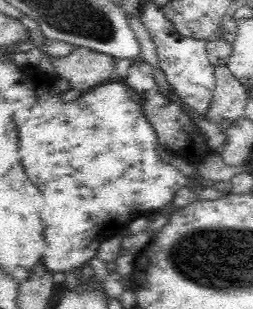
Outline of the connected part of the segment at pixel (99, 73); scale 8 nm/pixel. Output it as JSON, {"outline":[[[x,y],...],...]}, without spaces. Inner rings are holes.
{"outline":[[[76,47],[67,57],[53,58],[51,65],[57,78],[68,79],[70,89],[87,91],[89,88],[104,84],[116,79],[115,76],[116,59],[88,47]]]}

